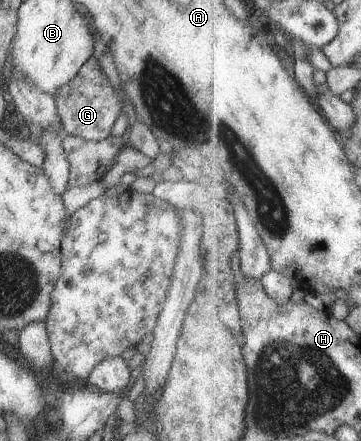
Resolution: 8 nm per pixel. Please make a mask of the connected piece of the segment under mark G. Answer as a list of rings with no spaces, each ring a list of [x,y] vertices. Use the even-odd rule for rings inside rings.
[[[89,56],[67,84],[57,88],[53,96],[61,122],[63,135],[78,136],[82,140],[99,141],[110,136],[109,131],[121,110],[120,96],[106,81],[99,60]]]

